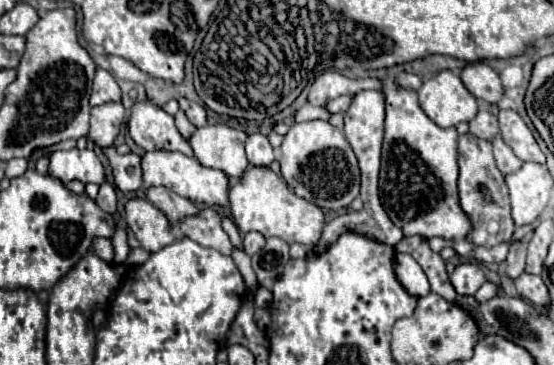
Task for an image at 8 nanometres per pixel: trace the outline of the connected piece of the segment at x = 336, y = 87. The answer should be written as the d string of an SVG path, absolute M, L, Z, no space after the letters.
M324 71L310 87L308 101L312 105L326 105L326 101L340 95L356 95L364 89L378 89L378 79L350 79L340 71Z

